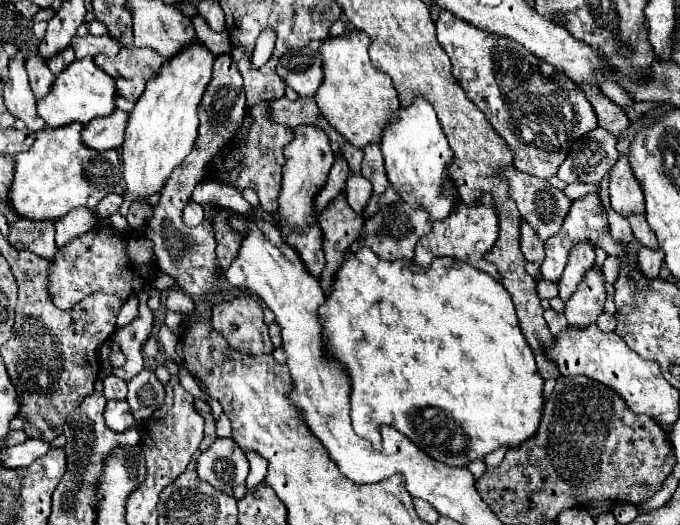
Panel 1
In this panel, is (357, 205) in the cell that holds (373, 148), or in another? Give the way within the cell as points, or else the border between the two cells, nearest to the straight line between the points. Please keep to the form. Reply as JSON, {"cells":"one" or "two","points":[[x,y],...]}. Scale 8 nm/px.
{"cells":"two","points":[[361,174],[366,179],[368,179],[370,183],[372,183],[373,194]]}

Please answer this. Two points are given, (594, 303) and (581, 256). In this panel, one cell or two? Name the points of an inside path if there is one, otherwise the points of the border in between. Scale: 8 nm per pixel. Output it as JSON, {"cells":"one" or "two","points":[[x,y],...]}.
{"cells":"two","points":[[565,302],[577,292],[578,287],[585,282],[586,275],[594,268]]}

